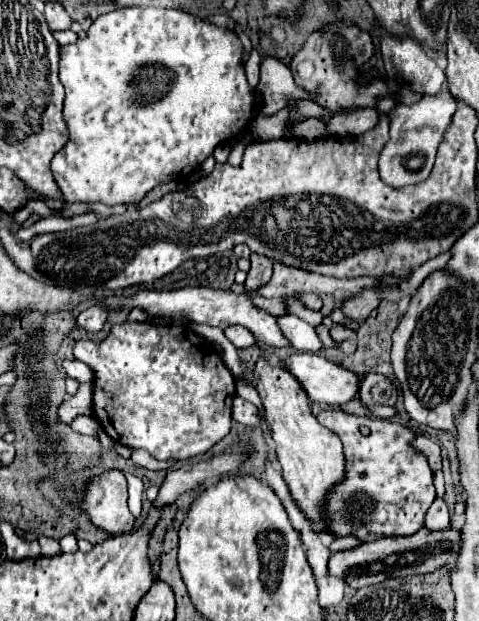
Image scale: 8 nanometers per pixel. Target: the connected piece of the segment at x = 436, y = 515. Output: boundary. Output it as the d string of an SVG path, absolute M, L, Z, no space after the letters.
M435 499L433 505L429 507L429 511L425 513L425 527L431 531L443 531L445 527L449 527L449 511L443 499Z

